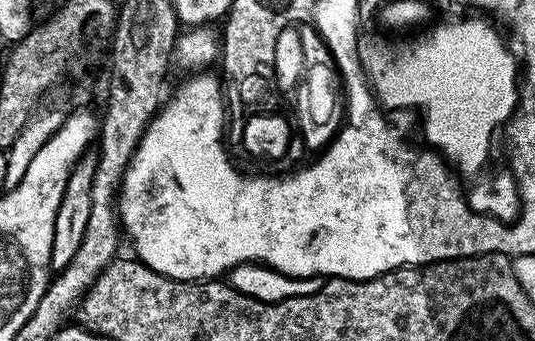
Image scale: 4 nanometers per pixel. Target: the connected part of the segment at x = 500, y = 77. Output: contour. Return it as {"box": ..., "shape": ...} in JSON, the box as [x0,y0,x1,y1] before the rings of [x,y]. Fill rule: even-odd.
{"box":[357,17,519,178],"shape":[[[462,17],[457,21],[457,26],[441,28],[433,36],[409,46],[393,46],[388,37],[371,30],[358,33],[357,38],[359,66],[378,105],[388,111],[415,107],[427,109],[423,124],[426,143],[440,150],[454,169],[467,178],[477,175],[484,168],[489,158],[493,132],[510,121],[518,106],[519,91],[519,62],[516,55],[514,58],[493,25],[481,19],[484,17],[475,17],[479,18]]]}

